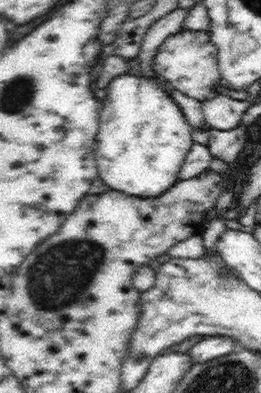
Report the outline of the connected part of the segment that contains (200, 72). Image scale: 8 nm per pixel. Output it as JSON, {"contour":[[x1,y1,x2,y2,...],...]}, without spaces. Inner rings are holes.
{"contour":[[181,30,168,36,164,44,158,47,151,67,171,89,190,98,205,101,217,94,216,84,220,82,221,72,217,63,217,48,211,43,207,31]]}

